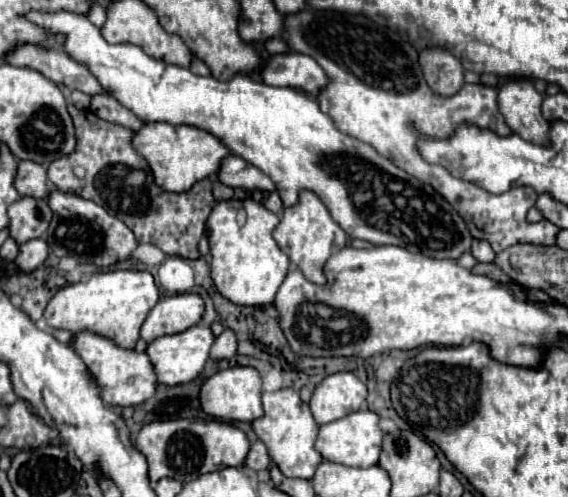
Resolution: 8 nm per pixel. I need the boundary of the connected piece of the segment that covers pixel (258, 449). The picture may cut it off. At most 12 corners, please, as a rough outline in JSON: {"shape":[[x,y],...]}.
{"shape":[[262,441],[250,447],[244,465],[268,469],[270,457]]}

